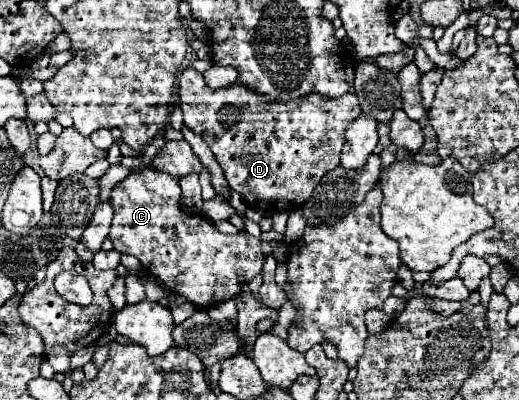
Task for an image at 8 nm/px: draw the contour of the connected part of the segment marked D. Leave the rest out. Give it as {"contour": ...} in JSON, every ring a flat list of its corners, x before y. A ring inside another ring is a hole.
{"contour":[[194,68,182,72,178,96,182,96,184,124,212,146,230,188,244,196,250,208,262,212,302,208,302,202,310,198,322,176,340,164,344,132,362,114,356,94,344,94,334,100,308,94,294,102,264,102,240,84,212,90],[210,122,218,122,226,134,218,138,218,130],[230,158,236,158,236,162,230,162]]}

